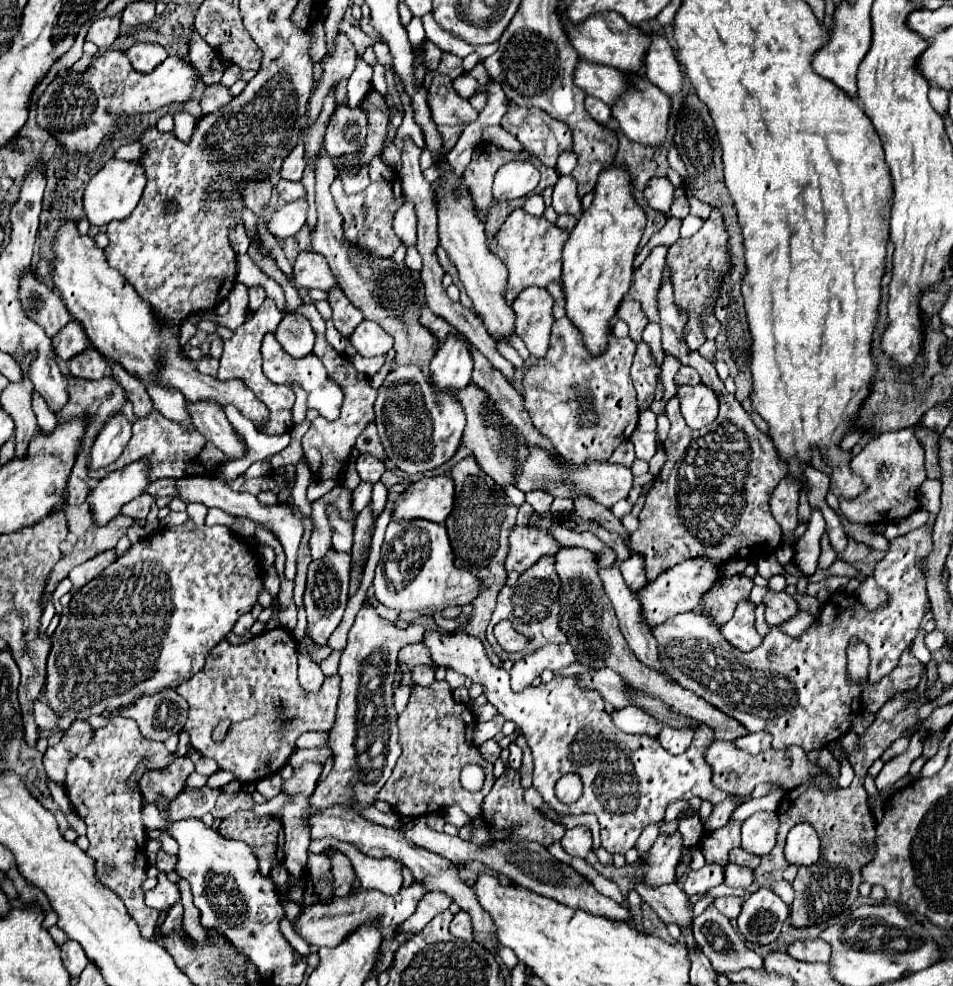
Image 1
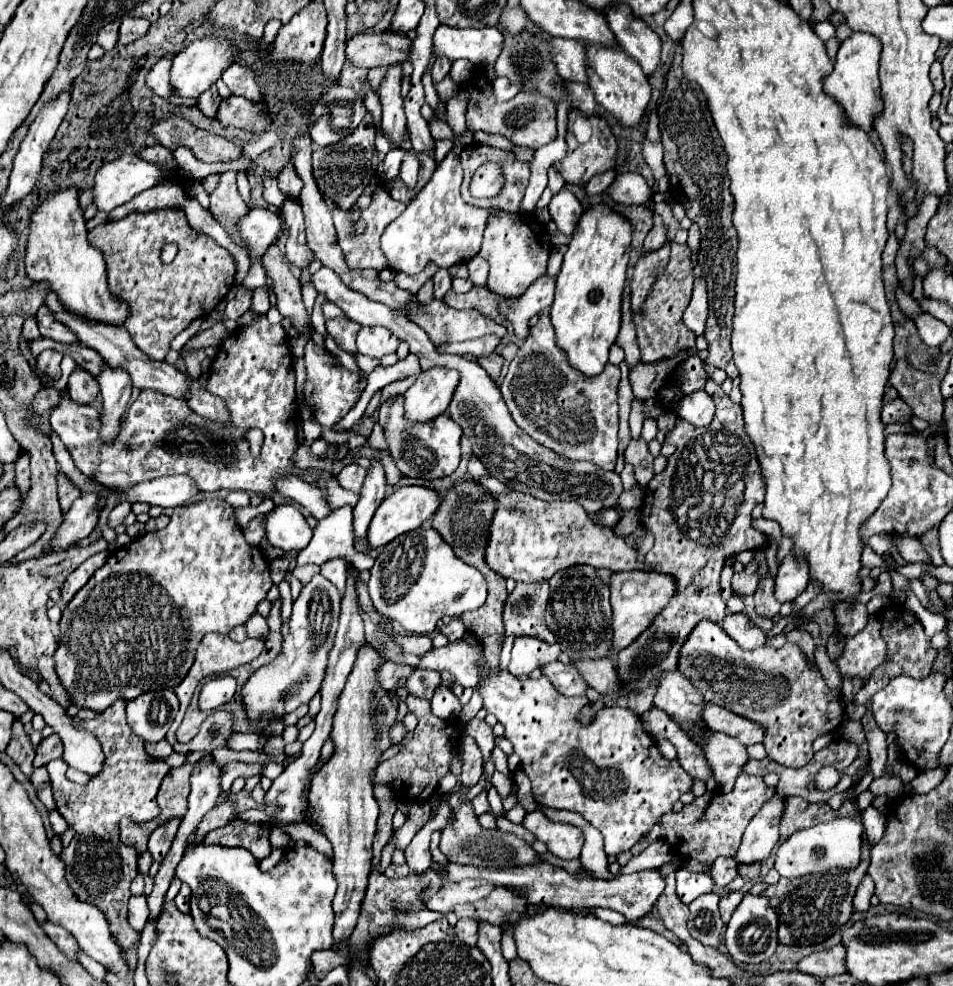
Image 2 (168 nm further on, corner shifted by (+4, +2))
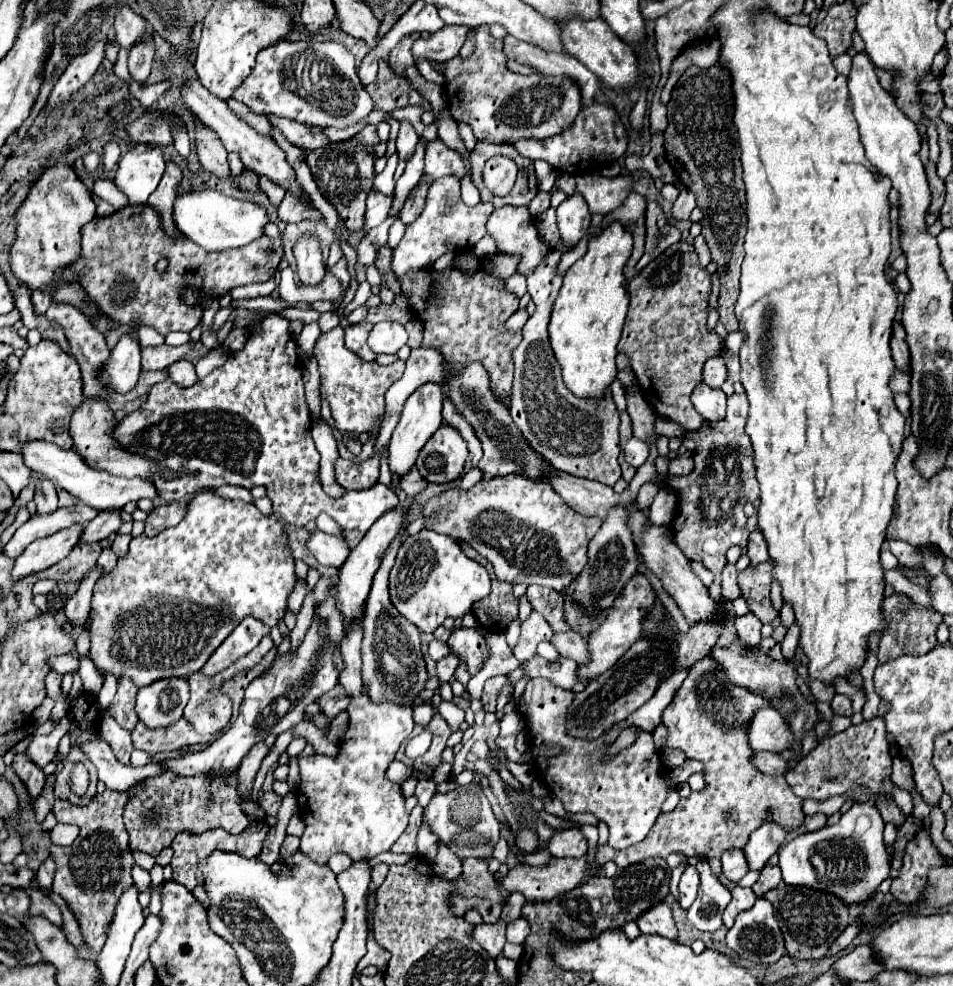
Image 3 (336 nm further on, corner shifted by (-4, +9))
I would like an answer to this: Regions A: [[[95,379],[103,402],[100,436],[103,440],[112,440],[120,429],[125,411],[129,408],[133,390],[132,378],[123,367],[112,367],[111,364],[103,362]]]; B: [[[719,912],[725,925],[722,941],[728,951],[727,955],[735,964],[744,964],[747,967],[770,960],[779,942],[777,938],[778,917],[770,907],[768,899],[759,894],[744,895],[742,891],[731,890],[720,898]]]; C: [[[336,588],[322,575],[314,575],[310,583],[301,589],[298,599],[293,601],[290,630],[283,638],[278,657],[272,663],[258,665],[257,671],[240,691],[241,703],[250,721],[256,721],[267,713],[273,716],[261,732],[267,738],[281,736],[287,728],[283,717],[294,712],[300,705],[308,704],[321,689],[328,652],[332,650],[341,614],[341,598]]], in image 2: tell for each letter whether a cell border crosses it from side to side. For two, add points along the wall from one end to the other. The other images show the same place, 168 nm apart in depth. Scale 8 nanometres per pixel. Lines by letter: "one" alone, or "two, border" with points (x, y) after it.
A: one
B: two, border (745, 895), (733, 910), (726, 926)
C: one

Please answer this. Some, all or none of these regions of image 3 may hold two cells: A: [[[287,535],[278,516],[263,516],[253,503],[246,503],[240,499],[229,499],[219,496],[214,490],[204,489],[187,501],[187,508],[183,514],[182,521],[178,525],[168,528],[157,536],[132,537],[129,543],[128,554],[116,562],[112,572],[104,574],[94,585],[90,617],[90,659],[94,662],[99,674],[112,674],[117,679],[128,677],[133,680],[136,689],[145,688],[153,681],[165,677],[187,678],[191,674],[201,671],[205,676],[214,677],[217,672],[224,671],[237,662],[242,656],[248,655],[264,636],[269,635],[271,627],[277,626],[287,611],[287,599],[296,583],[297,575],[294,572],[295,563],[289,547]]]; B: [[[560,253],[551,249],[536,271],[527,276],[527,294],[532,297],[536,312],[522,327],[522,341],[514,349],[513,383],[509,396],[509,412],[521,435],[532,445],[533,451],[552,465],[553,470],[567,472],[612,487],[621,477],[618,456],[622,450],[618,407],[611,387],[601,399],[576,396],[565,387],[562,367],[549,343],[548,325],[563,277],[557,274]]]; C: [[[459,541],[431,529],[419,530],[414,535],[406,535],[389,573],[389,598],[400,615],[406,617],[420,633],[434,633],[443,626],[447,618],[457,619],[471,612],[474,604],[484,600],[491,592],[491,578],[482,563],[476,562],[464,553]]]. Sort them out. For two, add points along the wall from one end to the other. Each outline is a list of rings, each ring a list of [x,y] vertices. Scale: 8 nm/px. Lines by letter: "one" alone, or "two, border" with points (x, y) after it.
A: two, border (270, 627), (253, 616), (244, 617), (208, 657), (201, 670)
B: one
C: one

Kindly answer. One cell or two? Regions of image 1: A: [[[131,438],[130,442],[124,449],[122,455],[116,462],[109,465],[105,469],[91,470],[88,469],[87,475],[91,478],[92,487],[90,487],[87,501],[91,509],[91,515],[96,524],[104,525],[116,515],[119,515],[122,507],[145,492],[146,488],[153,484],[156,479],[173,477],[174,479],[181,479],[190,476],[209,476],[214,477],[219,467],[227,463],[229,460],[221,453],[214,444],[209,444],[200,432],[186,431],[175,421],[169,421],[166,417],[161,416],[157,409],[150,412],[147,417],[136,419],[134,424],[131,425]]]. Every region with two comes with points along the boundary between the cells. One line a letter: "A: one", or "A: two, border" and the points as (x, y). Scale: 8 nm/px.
A: two, border (93, 481), (132, 460), (143, 458), (150, 466), (149, 476), (152, 481)

